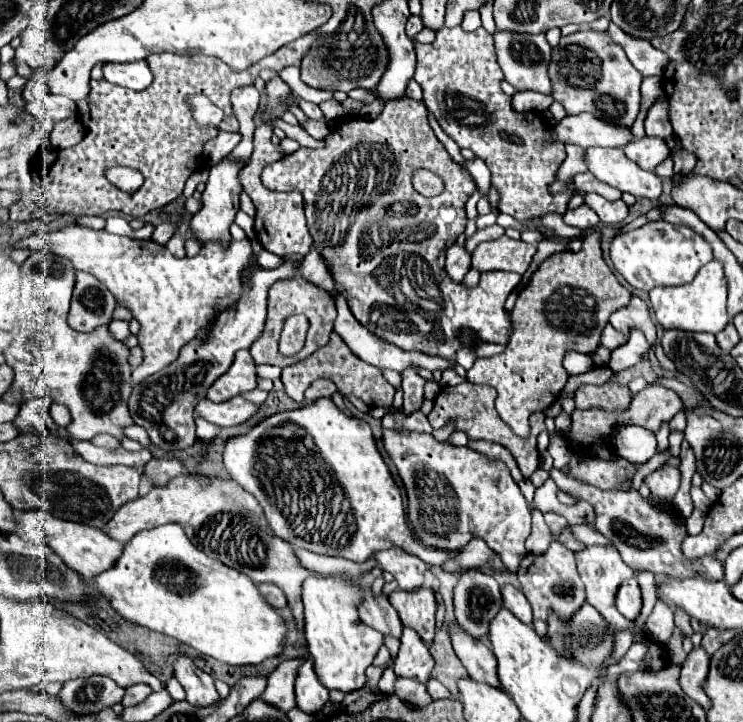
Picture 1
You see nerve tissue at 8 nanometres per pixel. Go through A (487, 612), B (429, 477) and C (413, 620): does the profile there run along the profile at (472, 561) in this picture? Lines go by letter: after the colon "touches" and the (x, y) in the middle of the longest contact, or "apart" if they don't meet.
A: touches (470, 568)
B: touches (483, 540)
C: apart

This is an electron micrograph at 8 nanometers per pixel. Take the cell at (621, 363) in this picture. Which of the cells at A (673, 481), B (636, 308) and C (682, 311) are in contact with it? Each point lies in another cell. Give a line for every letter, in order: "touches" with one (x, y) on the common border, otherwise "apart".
A: apart
B: touches (642, 333)
C: apart

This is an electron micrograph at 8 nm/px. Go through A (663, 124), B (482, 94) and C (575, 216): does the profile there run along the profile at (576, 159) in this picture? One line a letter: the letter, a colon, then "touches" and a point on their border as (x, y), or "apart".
A: apart
B: touches (555, 176)
C: apart

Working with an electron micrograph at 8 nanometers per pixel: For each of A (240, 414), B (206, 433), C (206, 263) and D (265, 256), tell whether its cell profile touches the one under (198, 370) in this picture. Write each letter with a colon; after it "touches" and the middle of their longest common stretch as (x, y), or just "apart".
A: touches (196, 404)
B: touches (195, 427)
C: touches (239, 280)
D: touches (262, 266)

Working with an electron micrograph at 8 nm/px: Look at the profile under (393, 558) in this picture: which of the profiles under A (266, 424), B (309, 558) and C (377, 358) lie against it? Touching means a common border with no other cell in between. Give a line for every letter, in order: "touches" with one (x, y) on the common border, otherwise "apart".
A: touches (406, 551)
B: touches (375, 559)
C: apart

